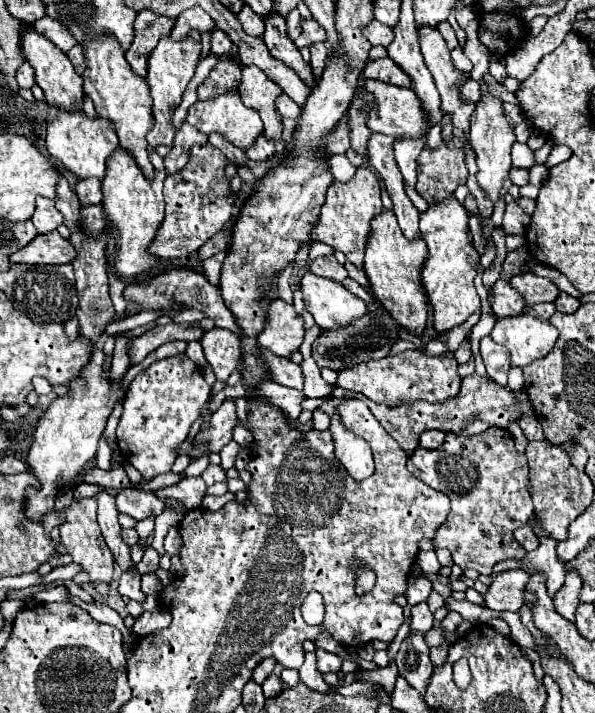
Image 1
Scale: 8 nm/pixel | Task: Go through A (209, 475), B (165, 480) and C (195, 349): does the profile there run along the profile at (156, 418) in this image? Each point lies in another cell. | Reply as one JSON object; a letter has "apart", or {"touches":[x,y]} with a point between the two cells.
{"A":"apart","B":{"touches":[156,475]},"C":{"touches":[192,360]}}

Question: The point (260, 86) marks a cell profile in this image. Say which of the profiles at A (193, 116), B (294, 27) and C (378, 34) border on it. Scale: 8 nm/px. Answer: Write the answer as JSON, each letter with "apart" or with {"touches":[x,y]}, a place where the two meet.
{"A":{"touches":[255,110]},"B":"apart","C":"apart"}

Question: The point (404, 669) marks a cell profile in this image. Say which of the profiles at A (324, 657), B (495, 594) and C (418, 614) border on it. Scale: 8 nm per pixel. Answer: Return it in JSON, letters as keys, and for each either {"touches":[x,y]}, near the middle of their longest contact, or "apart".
{"A":"apart","B":"apart","C":{"touches":[415,634]}}

